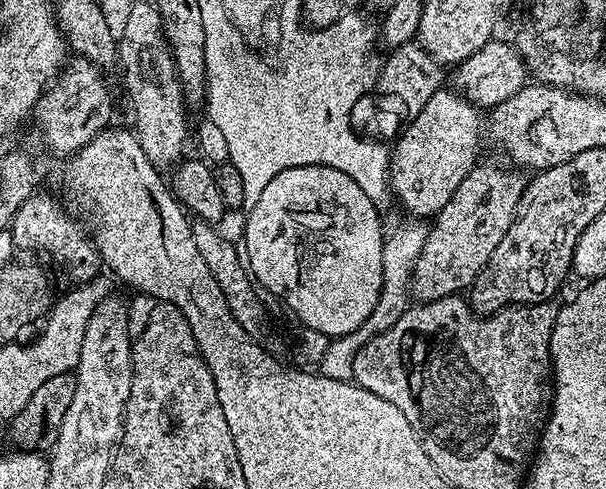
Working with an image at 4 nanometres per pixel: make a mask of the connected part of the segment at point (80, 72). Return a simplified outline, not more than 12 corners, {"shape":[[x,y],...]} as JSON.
{"shape":[[79,55],[30,115],[42,146],[69,157],[111,124],[99,68]]}

